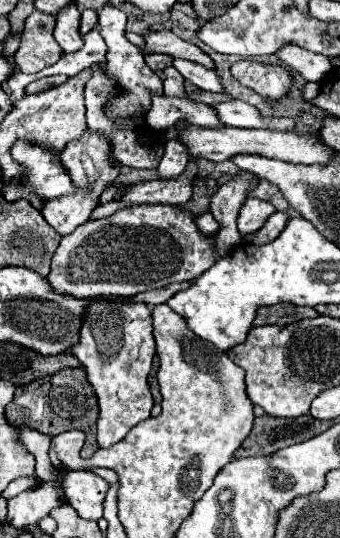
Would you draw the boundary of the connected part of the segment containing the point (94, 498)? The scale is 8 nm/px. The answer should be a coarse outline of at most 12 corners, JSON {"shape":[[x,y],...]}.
{"shape":[[88,470],[60,472],[68,504],[98,522],[108,482]]}

